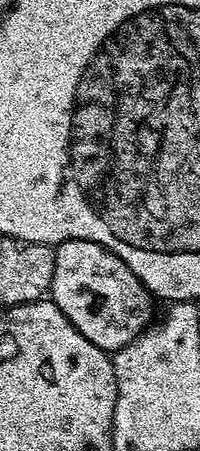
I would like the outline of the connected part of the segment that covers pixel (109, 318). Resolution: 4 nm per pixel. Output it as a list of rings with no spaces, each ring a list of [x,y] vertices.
[[[86,240],[61,242],[54,250],[54,276],[50,287],[51,301],[98,348],[115,352],[148,329],[154,321],[154,295],[130,272],[114,252]]]

